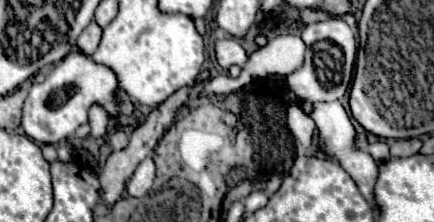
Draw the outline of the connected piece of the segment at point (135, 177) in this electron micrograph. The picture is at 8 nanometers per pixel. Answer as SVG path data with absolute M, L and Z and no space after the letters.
M146 157L146 159L136 167L136 171L132 173L130 181L126 183L126 193L132 195L132 197L142 197L142 195L146 195L146 193L150 191L150 187L152 187L154 175L156 175L154 161L152 161L152 157Z

